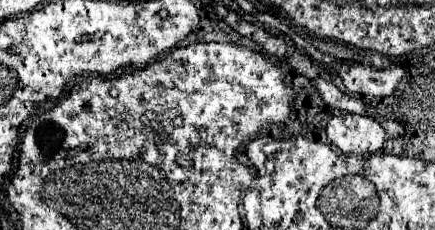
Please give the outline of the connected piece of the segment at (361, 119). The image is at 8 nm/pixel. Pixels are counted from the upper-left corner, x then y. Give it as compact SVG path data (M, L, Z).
M358 114L330 118L326 134L344 154L374 154L382 150L384 144L382 126L374 118Z

